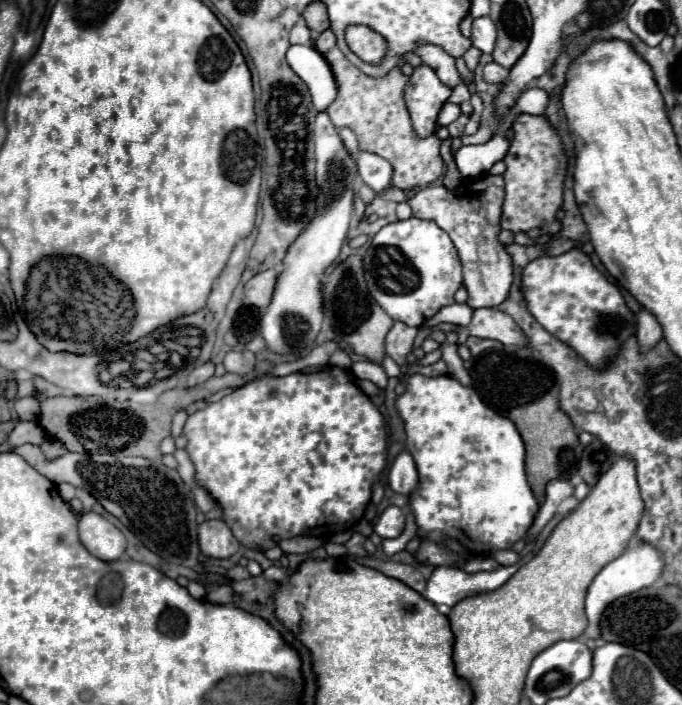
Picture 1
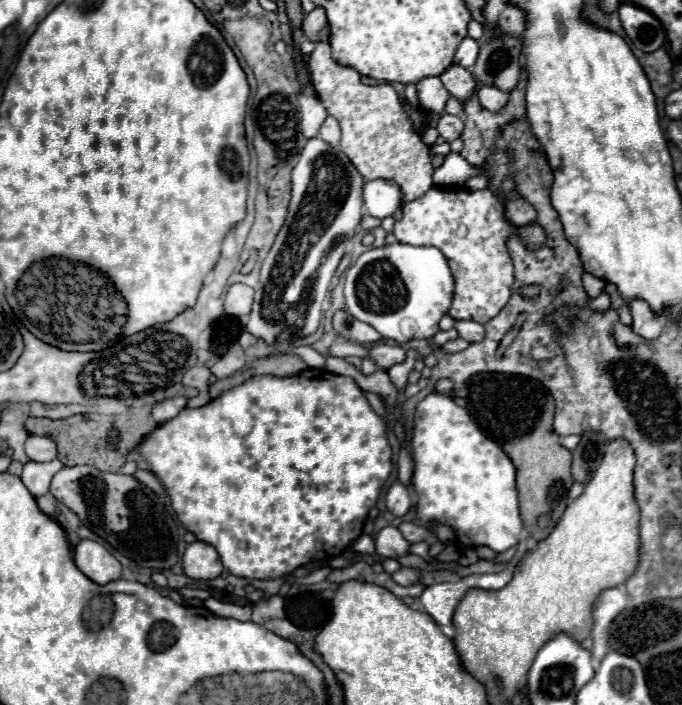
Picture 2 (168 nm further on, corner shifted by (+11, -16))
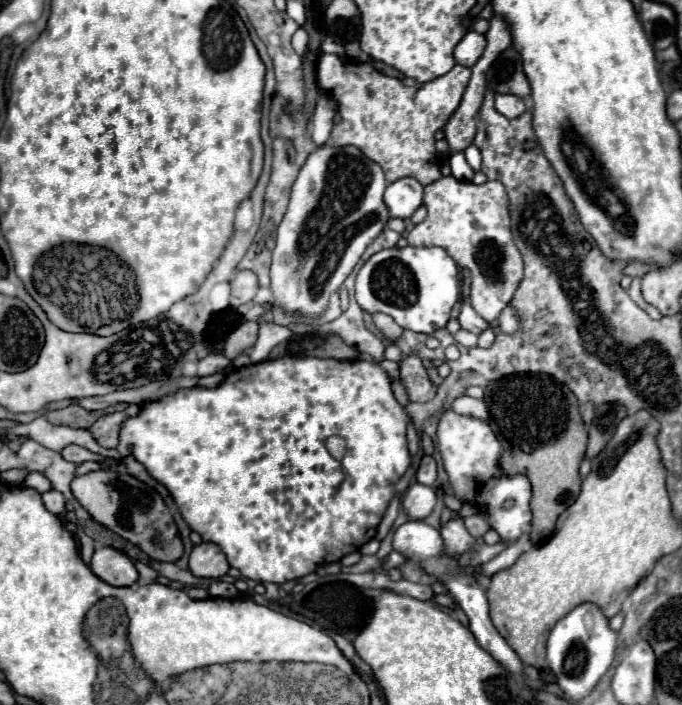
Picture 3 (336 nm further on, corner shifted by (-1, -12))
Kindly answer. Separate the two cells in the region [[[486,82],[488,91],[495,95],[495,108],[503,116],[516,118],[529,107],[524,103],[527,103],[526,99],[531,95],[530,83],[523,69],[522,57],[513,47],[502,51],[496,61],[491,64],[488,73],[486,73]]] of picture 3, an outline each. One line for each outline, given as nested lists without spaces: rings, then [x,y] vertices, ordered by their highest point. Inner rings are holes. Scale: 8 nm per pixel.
[[[513,47],[499,54],[486,73],[488,91],[492,94],[514,94],[526,100],[531,89],[523,69],[522,57]]]
[[[494,94],[495,108],[508,118],[516,118],[520,116],[529,107],[526,100],[521,97],[514,96],[514,94]]]

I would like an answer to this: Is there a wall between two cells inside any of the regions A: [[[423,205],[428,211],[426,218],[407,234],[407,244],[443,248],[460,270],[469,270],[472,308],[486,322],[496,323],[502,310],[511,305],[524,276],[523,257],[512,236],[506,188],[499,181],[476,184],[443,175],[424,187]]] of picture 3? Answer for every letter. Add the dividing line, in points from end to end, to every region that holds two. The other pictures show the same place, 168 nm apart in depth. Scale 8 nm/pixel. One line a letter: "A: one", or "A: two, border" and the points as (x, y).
A: one

